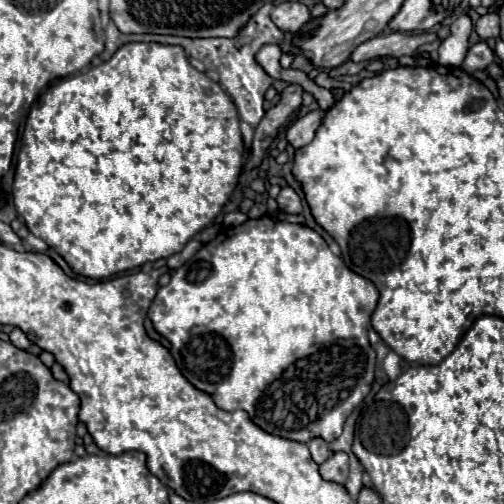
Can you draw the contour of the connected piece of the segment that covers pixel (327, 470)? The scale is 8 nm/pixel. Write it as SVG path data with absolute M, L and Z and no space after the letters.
M344 451L332 453L322 465L320 465L320 475L326 481L336 481L336 483L346 483L348 479L348 455Z

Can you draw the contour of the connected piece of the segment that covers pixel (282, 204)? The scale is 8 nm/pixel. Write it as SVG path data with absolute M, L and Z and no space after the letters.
M282 187L282 191L276 197L276 201L278 201L278 207L282 211L286 211L286 213L302 213L300 197L298 197L298 193L292 187Z

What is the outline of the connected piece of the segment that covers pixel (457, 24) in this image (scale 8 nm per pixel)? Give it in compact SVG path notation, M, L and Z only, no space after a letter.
M468 15L458 17L450 25L450 35L440 41L437 63L445 67L460 67L468 53L470 33L472 33L470 17Z

